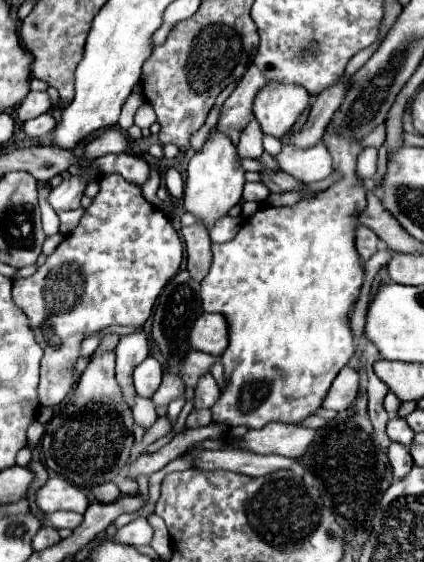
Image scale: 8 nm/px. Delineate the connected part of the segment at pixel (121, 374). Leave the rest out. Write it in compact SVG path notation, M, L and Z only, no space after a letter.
M136 330L120 338L116 346L116 378L124 390L124 400L128 402L128 406L134 406L136 396L132 372L146 358L148 358L148 338L144 330Z

